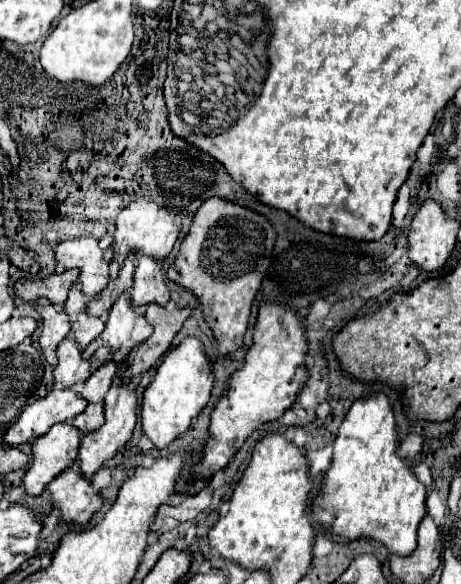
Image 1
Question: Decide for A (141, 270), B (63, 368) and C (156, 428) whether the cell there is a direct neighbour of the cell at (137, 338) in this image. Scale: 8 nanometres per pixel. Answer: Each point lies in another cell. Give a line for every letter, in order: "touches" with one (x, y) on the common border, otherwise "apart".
A: touches (131, 304)
B: touches (108, 353)
C: apart

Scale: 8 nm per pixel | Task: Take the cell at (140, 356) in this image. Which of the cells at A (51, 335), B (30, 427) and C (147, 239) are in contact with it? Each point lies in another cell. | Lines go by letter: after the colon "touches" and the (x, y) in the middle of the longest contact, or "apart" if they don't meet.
A: apart
B: apart
C: apart

